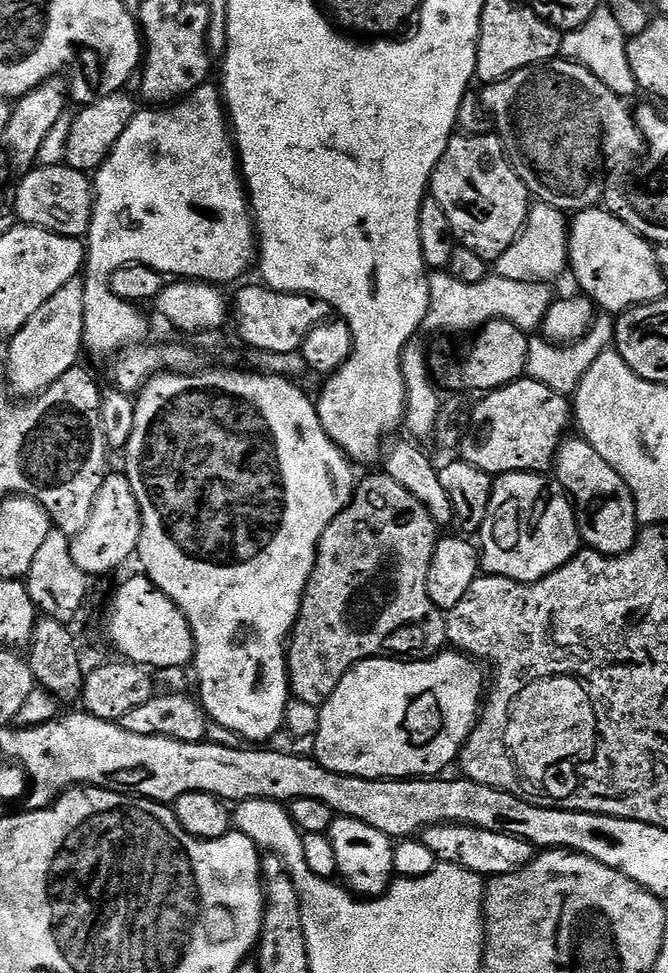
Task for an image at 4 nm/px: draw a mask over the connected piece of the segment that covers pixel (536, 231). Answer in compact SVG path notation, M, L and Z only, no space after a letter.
M533 203L528 210L524 229L514 238L514 242L494 261L495 275L515 282L551 285L552 264L568 263L569 217L562 210L549 204Z

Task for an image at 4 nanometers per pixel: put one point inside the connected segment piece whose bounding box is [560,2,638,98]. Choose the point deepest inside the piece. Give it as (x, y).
(598, 45)

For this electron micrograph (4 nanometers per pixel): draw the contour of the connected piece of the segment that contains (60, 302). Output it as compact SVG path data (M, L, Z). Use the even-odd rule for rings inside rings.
M77 278L66 282L66 286L62 286L58 294L53 294L30 317L30 322L26 322L26 326L7 341L9 389L20 398L38 396L58 382L62 374L77 367L84 348L84 325L84 282Z

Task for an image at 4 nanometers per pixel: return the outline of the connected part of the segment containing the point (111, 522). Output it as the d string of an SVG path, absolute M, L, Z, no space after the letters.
M112 470L98 489L98 498L94 498L86 526L82 526L78 535L71 537L70 555L78 565L78 570L82 570L88 577L104 576L122 567L131 556L133 559L137 555L141 532L138 500L134 498L134 490L130 490L128 477L123 471Z

